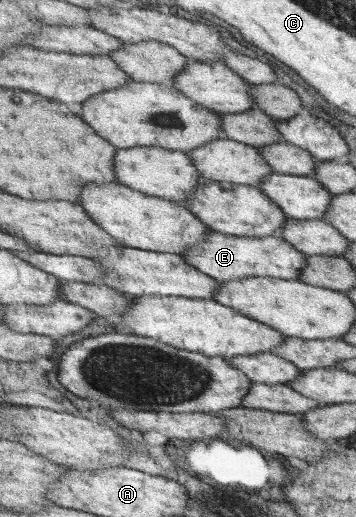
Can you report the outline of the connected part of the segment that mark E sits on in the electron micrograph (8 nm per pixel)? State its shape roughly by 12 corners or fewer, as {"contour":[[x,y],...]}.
{"contour":[[212,231],[181,255],[218,282],[300,280],[308,256],[278,236]]}

